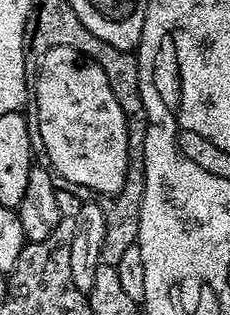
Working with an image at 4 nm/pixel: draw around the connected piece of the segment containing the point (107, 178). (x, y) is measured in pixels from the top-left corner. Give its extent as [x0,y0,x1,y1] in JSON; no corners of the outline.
[34,47,127,196]

